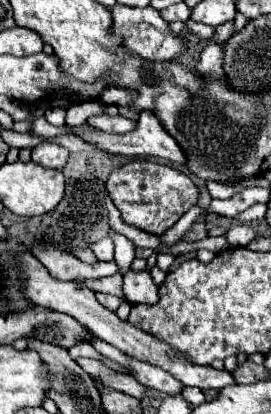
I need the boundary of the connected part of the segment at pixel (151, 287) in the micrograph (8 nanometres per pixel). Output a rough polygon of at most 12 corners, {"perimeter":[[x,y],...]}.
{"perimeter":[[150,271],[124,275],[128,303],[156,303],[158,285]]}

